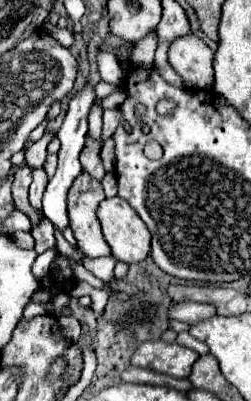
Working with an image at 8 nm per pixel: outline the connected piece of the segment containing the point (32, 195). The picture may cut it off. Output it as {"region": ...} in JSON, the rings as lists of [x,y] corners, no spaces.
{"region":[[[33,168],[32,173],[33,181],[29,188],[29,200],[36,204],[36,208],[40,208],[40,200],[42,200],[49,178],[43,168]]]}

